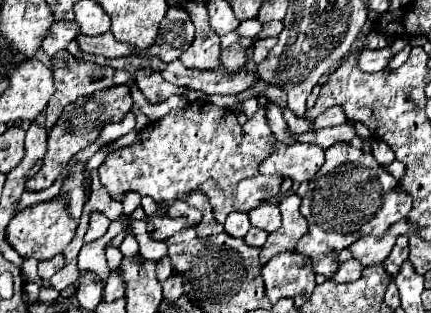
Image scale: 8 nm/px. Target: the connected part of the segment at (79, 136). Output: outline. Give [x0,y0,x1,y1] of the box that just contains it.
[25,85,133,191]

